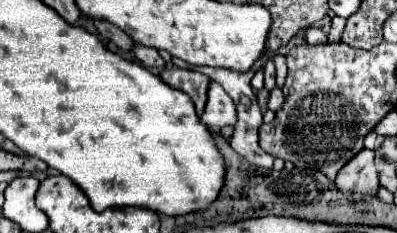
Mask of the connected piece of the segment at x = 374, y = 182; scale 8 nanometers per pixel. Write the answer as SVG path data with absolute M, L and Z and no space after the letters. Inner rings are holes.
M362 149L340 173L336 175L336 187L346 193L366 193L374 195L378 189L378 173L374 165L374 153L370 149Z

